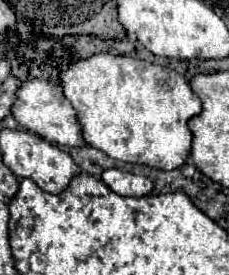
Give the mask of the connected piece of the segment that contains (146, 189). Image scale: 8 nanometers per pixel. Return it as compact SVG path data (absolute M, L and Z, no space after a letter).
M106 169L102 173L102 181L118 195L124 197L144 197L150 195L154 189L152 179L144 177L144 175L134 175L128 171L120 171L120 169Z

